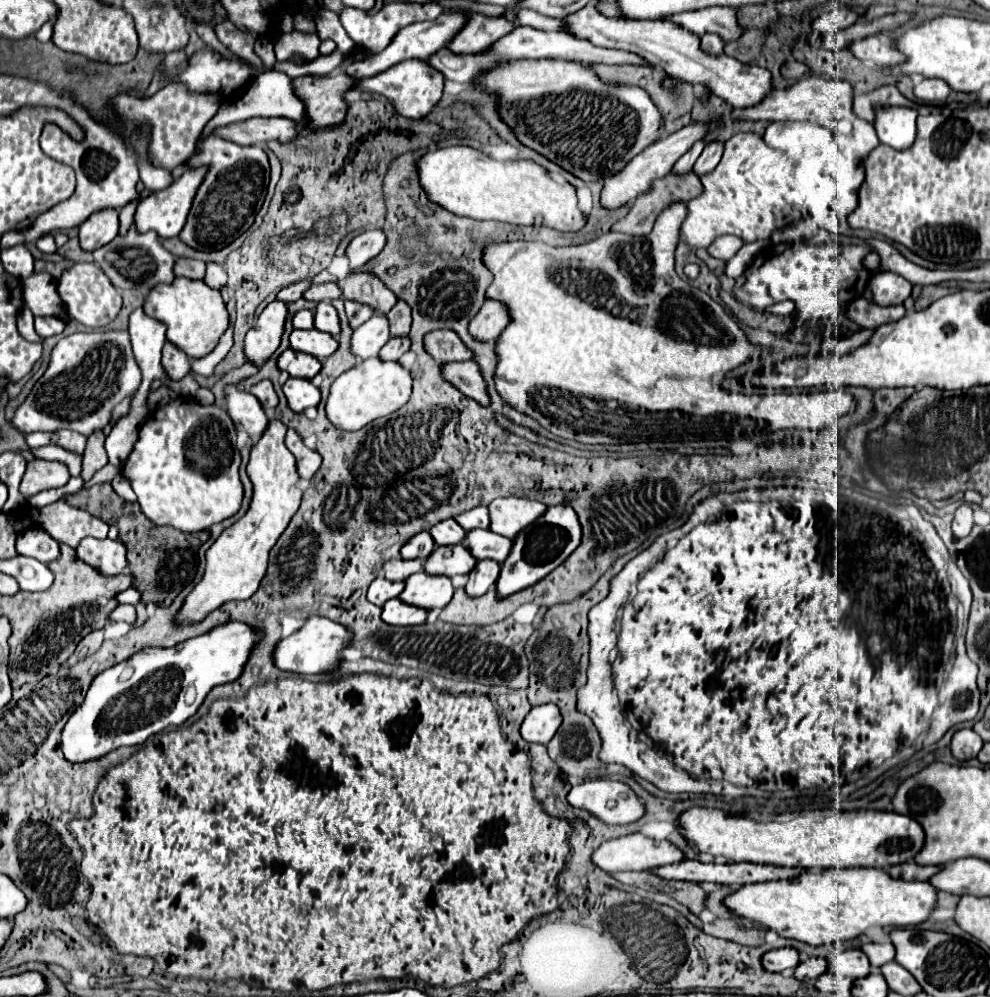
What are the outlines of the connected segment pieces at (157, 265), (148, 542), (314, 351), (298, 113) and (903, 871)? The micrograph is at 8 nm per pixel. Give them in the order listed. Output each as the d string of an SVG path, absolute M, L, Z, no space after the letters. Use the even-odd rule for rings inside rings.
M132 225L126 237L116 237L112 243L96 249L94 261L100 265L100 269L110 277L114 287L118 289L136 289L140 293L148 293L152 287L160 283L172 283L174 275L174 255L166 251L154 231L148 233L138 233Z
M110 483L84 487L82 491L68 495L66 501L72 507L90 511L104 523L114 525L118 529L118 537L128 549L128 569L134 577L132 587L140 591L142 603L158 603L162 607L168 607L174 601L174 597L194 579L198 569L198 549L208 539L208 531L188 535L176 531L174 527L156 527L140 511L138 503L128 503L120 499L116 491L112 491Z
M308 329L308 331L292 331L290 333L290 349L308 353L316 359L326 359L336 351L338 343L332 335L322 333L318 329Z
M264 71L238 97L232 99L232 101L226 101L220 107L220 111L204 127L200 139L205 139L213 134L214 129L220 127L220 125L230 125L234 121L244 121L248 117L288 117L288 119L294 119L296 123L306 121L304 103L292 93L290 77L284 75L284 73L278 73L278 71Z
M910 861L910 863L902 863L902 865L892 865L886 871L890 875L896 875L896 879L924 879L926 881L940 869L942 867L922 867L922 865L916 865L914 861Z

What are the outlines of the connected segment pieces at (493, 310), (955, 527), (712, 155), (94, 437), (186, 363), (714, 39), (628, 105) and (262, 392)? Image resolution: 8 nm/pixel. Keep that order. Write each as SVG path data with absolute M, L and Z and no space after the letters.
M486 299L482 309L478 311L478 315L468 323L468 333L476 339L476 341L494 341L502 331L504 327L508 325L510 321L510 315L508 315L508 309L498 301L492 301L492 299Z
M962 503L956 513L954 513L954 521L952 521L952 533L956 537L966 537L972 531L972 509L970 505Z
M708 143L704 147L704 151L702 151L702 155L698 157L696 165L694 165L694 173L698 177L702 177L702 175L714 171L714 167L720 161L720 157L722 157L722 143Z
M96 429L88 437L88 445L86 445L82 459L82 473L80 473L84 483L88 483L94 477L94 473L100 471L108 463L108 456L104 448L105 439L106 435L102 429Z
M166 343L162 349L162 367L168 373L168 379L180 381L190 373L190 359L188 355L184 355L184 351L174 347L172 343Z
M708 33L708 35L702 35L700 37L700 47L702 51L710 53L710 55L722 55L724 53L724 41L720 39L720 35L716 33Z
M516 59L512 63L500 63L500 67L484 71L484 75L476 75L474 83L488 95L496 95L500 119L514 131L522 145L534 149L582 181L594 181L594 171L600 175L616 175L616 171L622 171L640 151L662 137L662 113L658 113L658 107L644 89L626 83L604 83L592 67L580 61Z
M270 381L254 385L254 391L252 391L252 393L254 393L254 397L260 401L260 405L262 405L266 411L276 409L276 405L278 405L278 397L276 397L276 391L274 391L274 387L272 387Z

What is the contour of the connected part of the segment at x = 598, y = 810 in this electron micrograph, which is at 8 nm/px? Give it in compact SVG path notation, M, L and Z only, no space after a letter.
M590 779L590 781L584 781L580 785L574 785L568 793L568 803L574 805L574 807L590 811L594 817L598 817L598 819L602 819L604 823L610 823L610 825L632 823L632 821L638 821L644 815L644 805L634 795L634 791L626 783L612 781L612 779Z

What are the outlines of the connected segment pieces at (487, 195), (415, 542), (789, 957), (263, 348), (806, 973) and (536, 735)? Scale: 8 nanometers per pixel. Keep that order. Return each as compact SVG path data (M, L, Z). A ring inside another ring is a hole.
M446 147L428 151L416 161L416 171L428 199L454 215L492 219L512 225L546 225L556 231L578 231L586 219L578 209L576 189L556 183L534 161L494 161L472 147Z
M424 531L408 539L408 543L404 543L404 547L400 549L400 555L404 559L418 559L418 557L426 559L432 553L432 549L434 549L434 541L428 535L428 531Z
M782 947L782 949L774 949L762 955L762 967L770 973L780 973L784 969L794 969L798 965L798 951L792 947Z
M272 301L258 317L256 325L246 333L244 355L246 361L262 367L280 345L280 337L286 321L286 305L282 301Z
M810 957L808 961L800 963L794 969L794 977L798 981L810 981L810 979L818 979L826 969L828 969L828 961L826 959L822 959L822 957Z
M540 705L540 707L534 707L526 715L526 719L522 723L522 737L528 743L548 745L548 741L558 731L560 723L562 723L562 715L560 715L560 709L556 705Z

